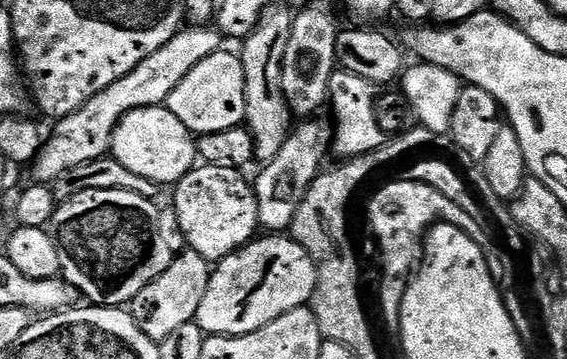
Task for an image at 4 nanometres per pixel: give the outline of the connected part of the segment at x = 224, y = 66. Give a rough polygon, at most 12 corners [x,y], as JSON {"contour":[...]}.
{"contour":[[242,59],[200,60],[164,103],[195,136],[246,120]]}

